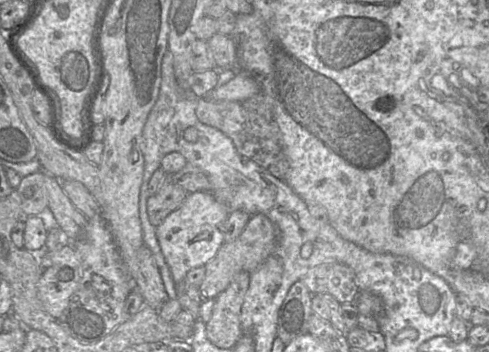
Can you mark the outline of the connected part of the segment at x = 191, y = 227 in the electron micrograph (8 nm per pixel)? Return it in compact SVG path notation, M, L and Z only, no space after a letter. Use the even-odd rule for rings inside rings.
M195 192L188 194L183 204L156 227L161 251L175 283L186 282L191 269L204 267L217 254L225 243L223 225L229 213L229 208L211 192Z

